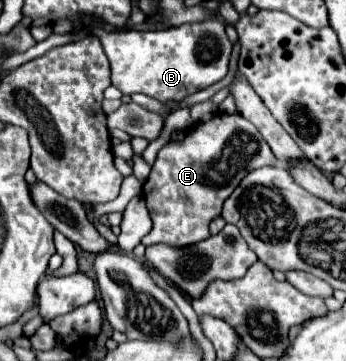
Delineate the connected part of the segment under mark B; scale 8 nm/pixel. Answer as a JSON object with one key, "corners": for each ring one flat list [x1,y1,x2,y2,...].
{"corners":[[215,16,167,28,107,32,105,28,95,26,91,32,101,38,111,62,111,84,123,94,143,92,163,104,167,100,179,102,185,96,223,80,229,70,231,42,225,34,225,22]]}

